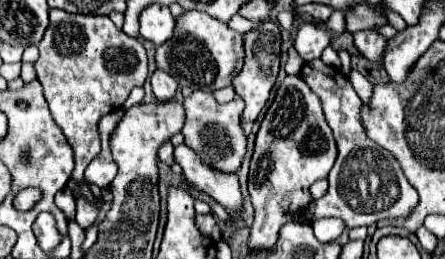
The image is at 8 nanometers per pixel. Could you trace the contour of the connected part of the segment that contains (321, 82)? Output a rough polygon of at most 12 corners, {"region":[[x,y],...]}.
{"region":[[312,60],[308,86],[338,144],[304,220],[408,216],[418,194],[368,140],[350,80]]}

